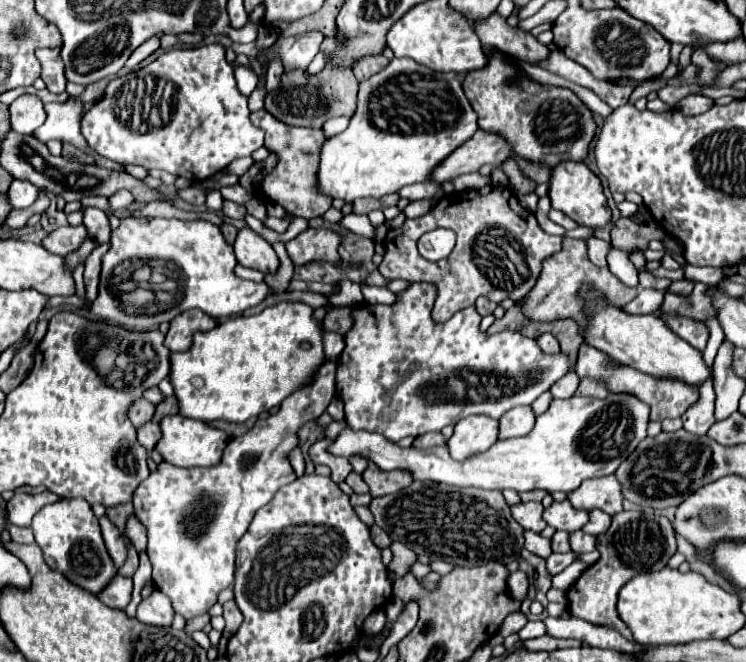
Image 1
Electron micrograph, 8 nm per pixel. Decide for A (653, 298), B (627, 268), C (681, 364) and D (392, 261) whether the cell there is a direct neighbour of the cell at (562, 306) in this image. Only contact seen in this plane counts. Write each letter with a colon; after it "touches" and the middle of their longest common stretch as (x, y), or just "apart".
A: touches (631, 300)
B: touches (619, 279)
C: touches (611, 305)
D: touches (540, 270)

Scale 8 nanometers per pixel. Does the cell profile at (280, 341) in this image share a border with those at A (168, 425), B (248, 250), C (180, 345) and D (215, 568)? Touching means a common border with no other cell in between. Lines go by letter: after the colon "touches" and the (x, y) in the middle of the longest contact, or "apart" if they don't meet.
A: touches (194, 418)
B: apart
C: touches (193, 336)
D: touches (304, 383)

